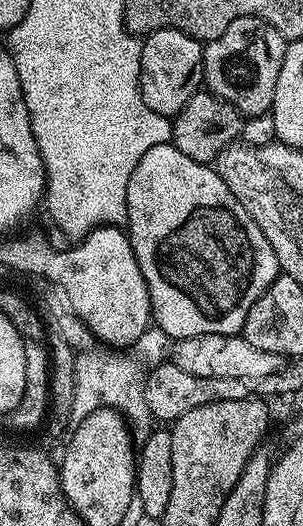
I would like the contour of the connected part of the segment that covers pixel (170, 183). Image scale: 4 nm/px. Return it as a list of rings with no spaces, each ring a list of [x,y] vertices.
[[[173,142],[156,145],[152,149],[148,149],[148,153],[144,153],[144,157],[140,157],[136,169],[132,169],[132,177],[128,177],[126,204],[128,205],[128,217],[124,227],[129,234],[136,264],[140,267],[140,273],[143,274],[144,281],[147,283],[148,297],[151,301],[151,316],[156,326],[174,341],[188,337],[200,337],[206,333],[239,334],[248,317],[248,309],[252,309],[252,305],[256,305],[256,301],[264,293],[264,289],[268,289],[268,285],[272,285],[272,281],[280,273],[280,268],[272,245],[268,245],[268,237],[264,237],[260,225],[256,225],[256,221],[250,216],[248,209],[244,209],[244,205],[240,205],[240,201],[236,201],[236,197],[230,192],[228,185],[224,185],[224,181],[218,176],[213,166],[200,161],[192,161],[192,157],[184,157],[184,153],[180,153],[180,149],[176,149]]]

